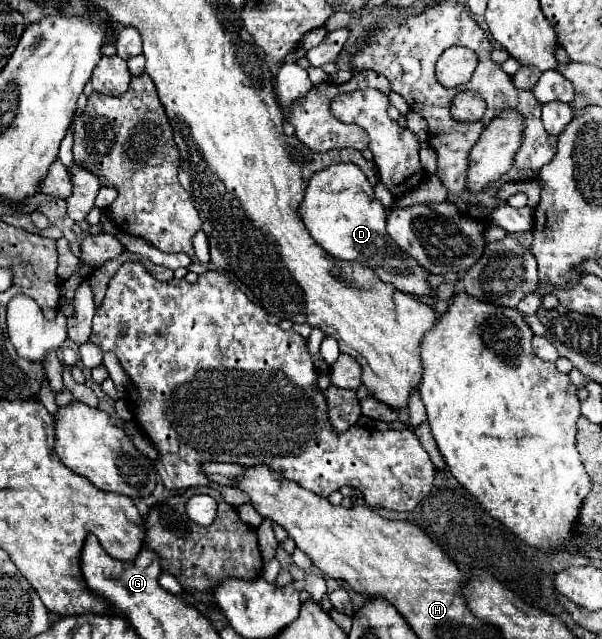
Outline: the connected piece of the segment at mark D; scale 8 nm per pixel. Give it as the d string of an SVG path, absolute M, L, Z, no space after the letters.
M335 163L323 171L317 171L305 189L305 197L299 203L299 215L309 229L311 237L333 257L357 261L377 273L381 281L395 285L397 289L413 295L435 295L435 289L427 285L429 273L403 253L385 231L387 213L375 199L373 187L365 173L355 163Z

